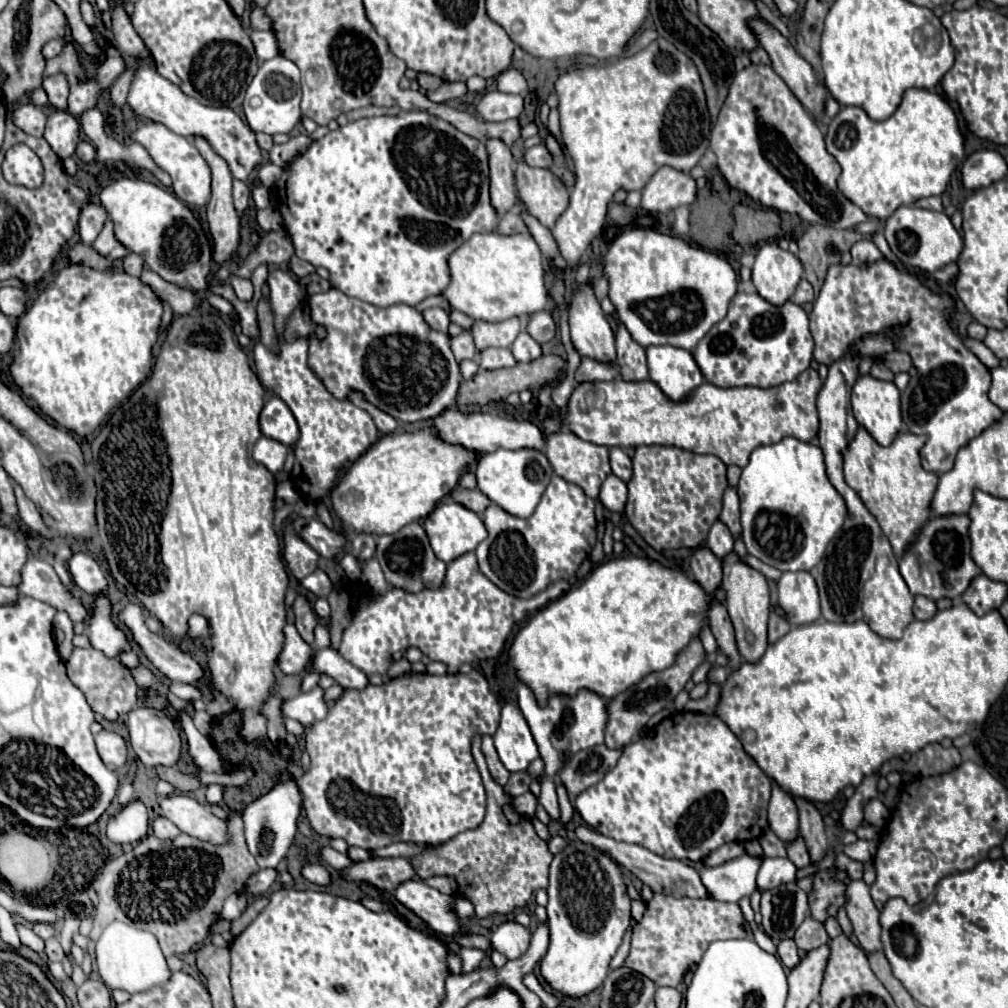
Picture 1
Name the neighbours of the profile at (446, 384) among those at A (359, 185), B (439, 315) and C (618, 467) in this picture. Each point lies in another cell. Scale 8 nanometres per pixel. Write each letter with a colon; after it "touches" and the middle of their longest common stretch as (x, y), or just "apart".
A: touches (370, 302)
B: touches (430, 326)
C: apart

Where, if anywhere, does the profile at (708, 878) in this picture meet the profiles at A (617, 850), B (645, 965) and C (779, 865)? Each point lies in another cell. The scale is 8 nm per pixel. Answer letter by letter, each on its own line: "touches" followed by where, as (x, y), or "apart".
A: touches (704, 884)
B: touches (723, 901)
C: touches (757, 871)

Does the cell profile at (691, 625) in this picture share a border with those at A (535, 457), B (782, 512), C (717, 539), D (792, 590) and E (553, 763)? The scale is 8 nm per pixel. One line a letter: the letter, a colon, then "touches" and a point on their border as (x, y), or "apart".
A: apart
B: apart
C: apart
D: apart
E: touches (558, 694)

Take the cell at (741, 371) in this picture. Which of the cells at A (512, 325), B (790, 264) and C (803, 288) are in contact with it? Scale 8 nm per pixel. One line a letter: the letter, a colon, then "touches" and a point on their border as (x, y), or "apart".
A: apart
B: touches (768, 300)
C: touches (795, 302)

